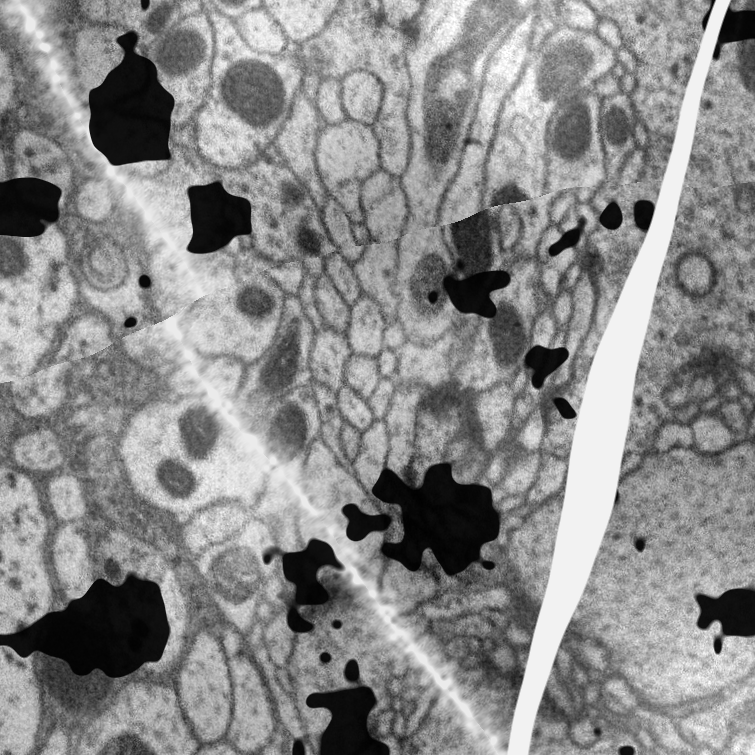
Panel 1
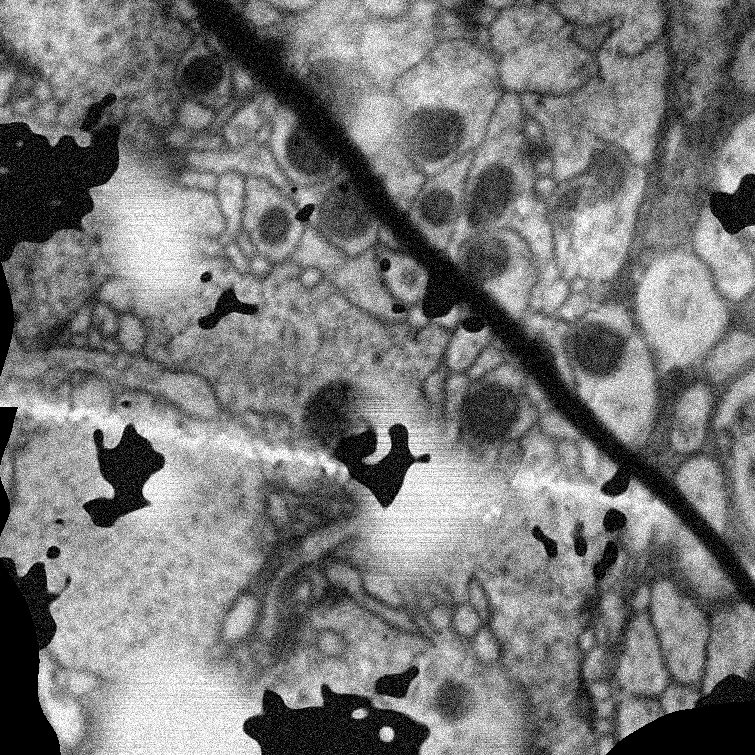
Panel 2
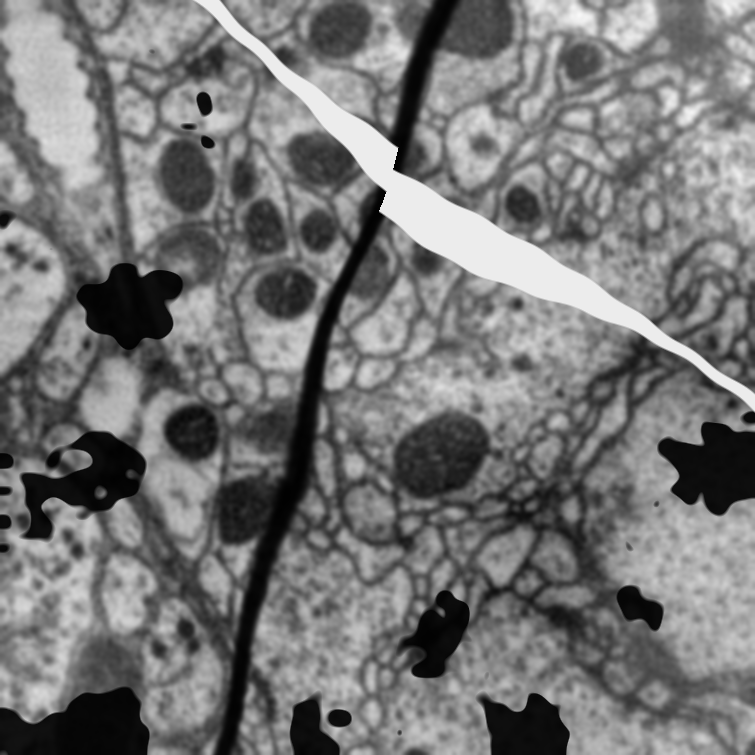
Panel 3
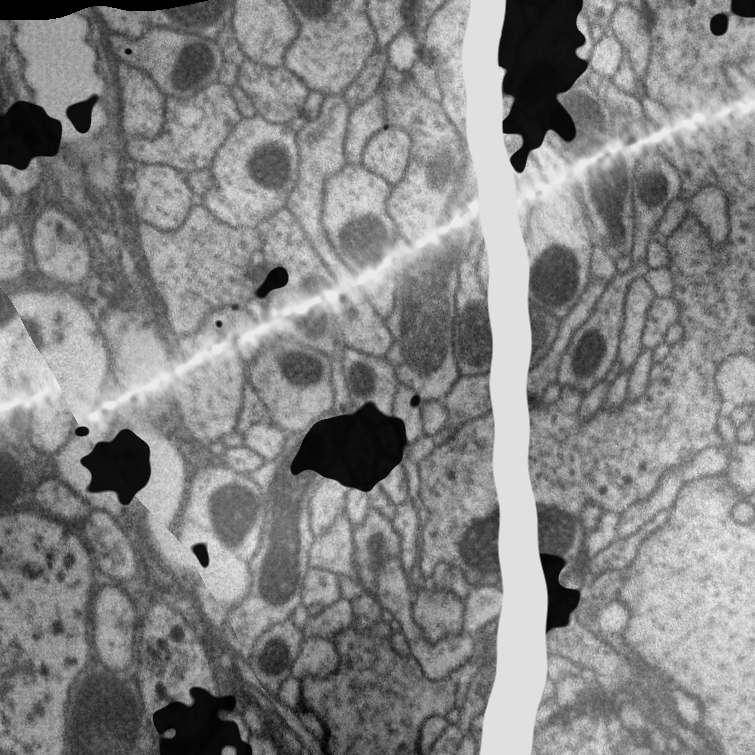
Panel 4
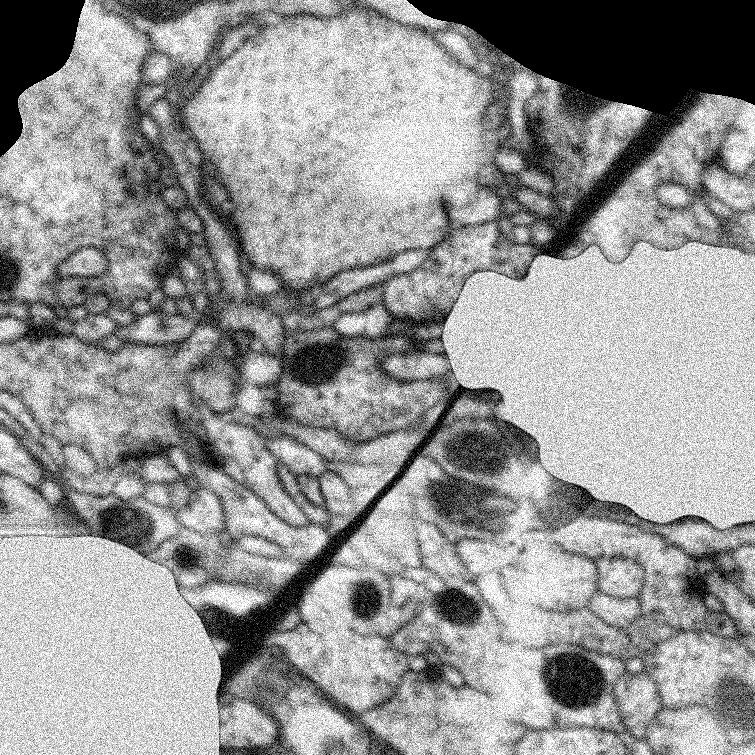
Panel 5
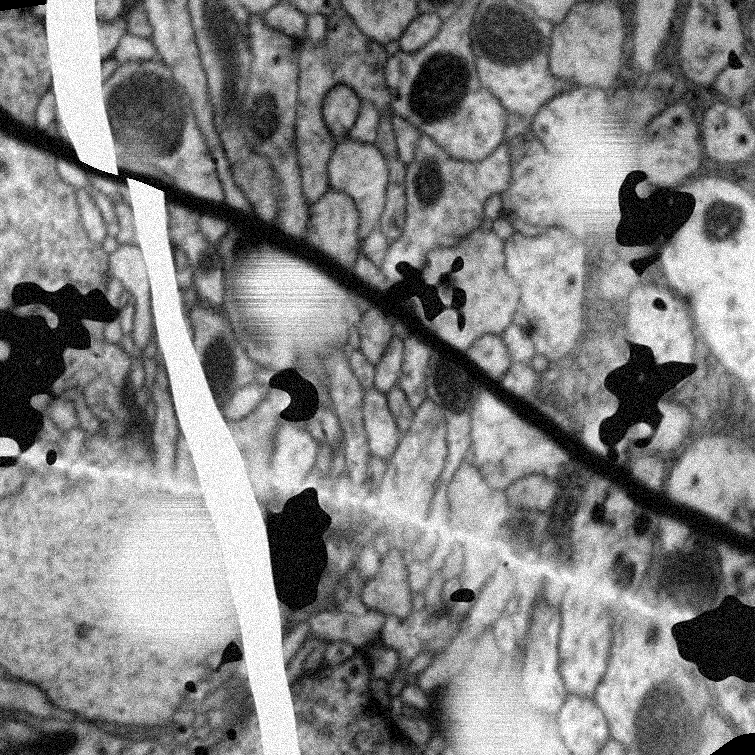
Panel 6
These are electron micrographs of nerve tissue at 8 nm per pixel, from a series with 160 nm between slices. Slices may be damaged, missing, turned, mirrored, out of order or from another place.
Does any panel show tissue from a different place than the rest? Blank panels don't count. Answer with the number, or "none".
none

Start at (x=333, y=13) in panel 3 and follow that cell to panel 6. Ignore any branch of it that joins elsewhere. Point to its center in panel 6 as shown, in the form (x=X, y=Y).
(x=341, y=108)

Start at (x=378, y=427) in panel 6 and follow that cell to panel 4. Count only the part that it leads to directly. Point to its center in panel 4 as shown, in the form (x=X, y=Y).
(x=406, y=522)

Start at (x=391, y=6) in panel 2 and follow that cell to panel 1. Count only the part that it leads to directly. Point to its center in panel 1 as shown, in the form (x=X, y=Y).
(x=329, y=98)

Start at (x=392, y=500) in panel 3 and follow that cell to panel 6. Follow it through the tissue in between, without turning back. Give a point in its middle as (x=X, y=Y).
(x=389, y=592)

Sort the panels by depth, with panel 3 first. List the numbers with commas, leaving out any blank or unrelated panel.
3, 2, 4, 5, 1, 6

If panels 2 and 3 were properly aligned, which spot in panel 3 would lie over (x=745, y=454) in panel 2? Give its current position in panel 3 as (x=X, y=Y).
(x=70, y=553)

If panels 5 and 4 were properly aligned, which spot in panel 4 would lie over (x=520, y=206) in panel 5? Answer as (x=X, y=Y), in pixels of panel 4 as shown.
(x=754, y=436)

